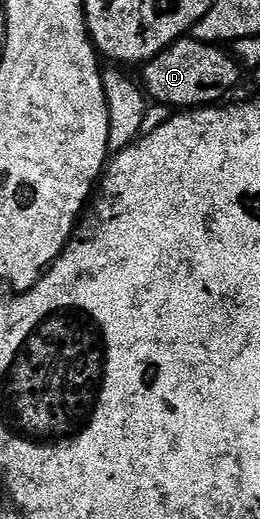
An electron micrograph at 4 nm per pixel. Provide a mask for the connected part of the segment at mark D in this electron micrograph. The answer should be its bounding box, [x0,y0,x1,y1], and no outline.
[139,35,243,111]

